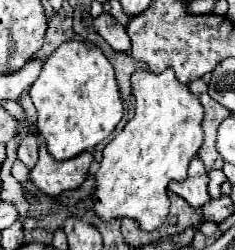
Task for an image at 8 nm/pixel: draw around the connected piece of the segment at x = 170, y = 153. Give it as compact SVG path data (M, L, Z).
M173 68L161 74L137 70L131 76L131 86L135 116L103 150L103 160L95 172L97 190L93 210L103 220L117 216L133 218L143 230L151 232L157 230L169 214L167 184L187 178L187 166L203 144L203 104L187 84L177 80Z

